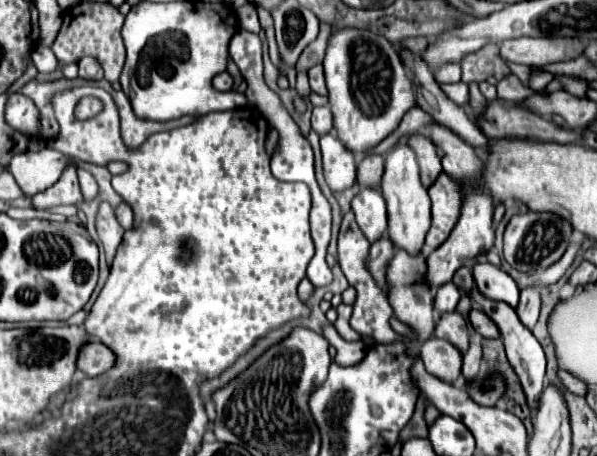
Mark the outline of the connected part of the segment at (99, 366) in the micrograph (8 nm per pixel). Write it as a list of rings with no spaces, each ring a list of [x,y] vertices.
[[[93,341],[93,343],[87,343],[81,349],[77,361],[79,361],[77,369],[83,371],[87,377],[99,377],[115,365],[117,357],[107,345],[103,345],[99,341]]]

